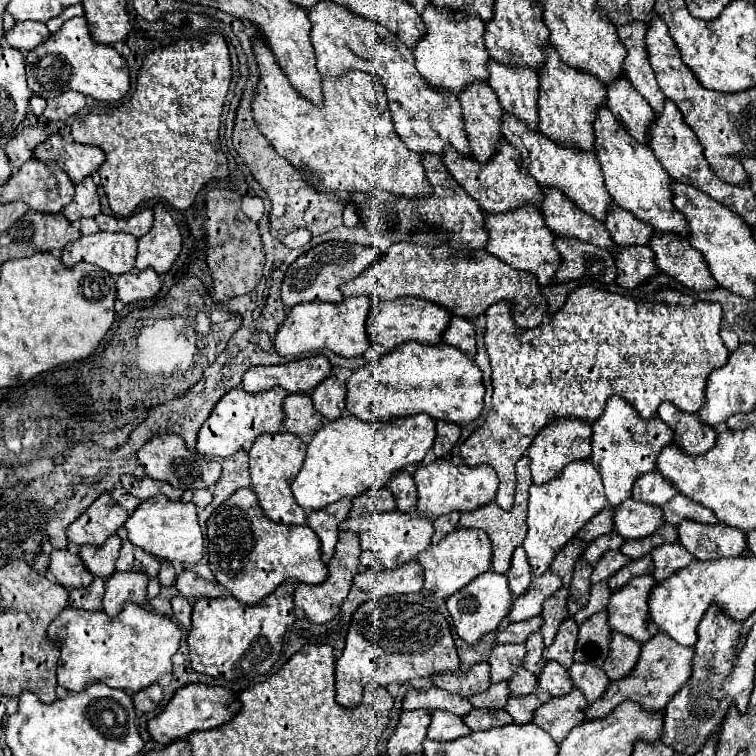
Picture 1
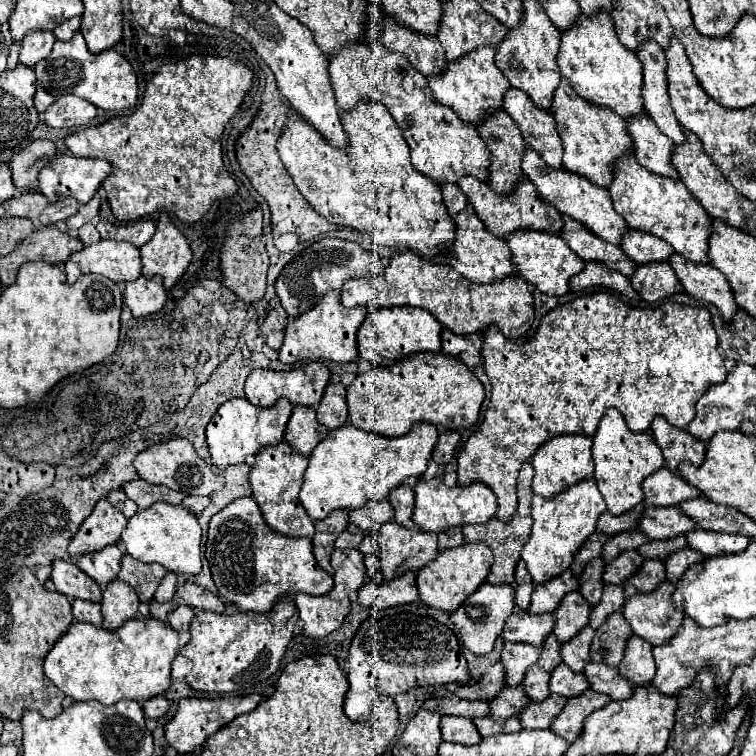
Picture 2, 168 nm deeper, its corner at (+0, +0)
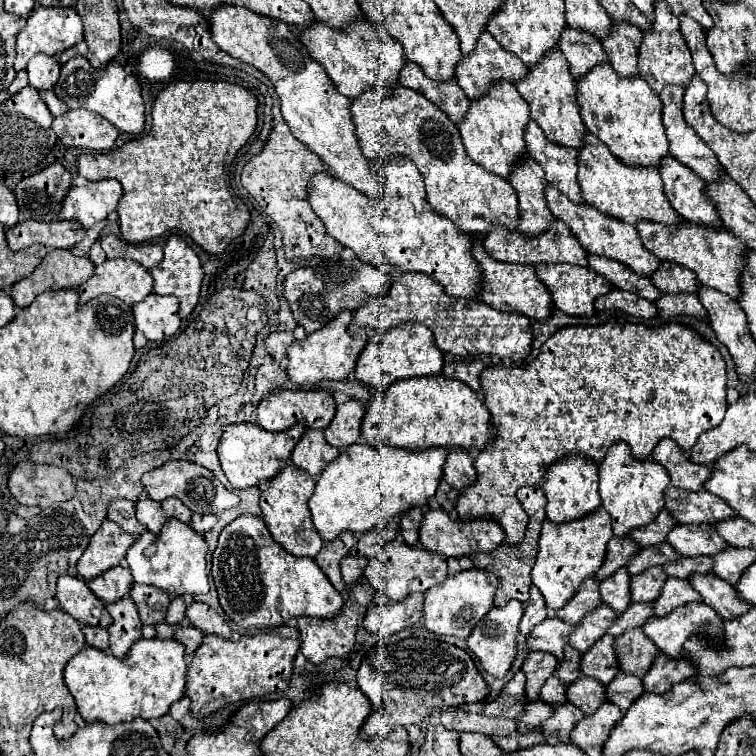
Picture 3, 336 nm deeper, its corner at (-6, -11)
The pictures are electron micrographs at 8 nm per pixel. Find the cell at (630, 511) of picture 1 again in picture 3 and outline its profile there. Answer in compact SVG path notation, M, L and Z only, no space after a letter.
M676 524L666 542L680 556L714 556L728 546L710 524Z

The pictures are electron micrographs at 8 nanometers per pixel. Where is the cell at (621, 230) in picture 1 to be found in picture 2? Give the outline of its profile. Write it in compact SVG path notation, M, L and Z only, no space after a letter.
M628 229L628 233L622 239L624 253L638 265L646 263L664 263L672 255L672 245L660 241L658 237L650 233L640 233L634 229Z

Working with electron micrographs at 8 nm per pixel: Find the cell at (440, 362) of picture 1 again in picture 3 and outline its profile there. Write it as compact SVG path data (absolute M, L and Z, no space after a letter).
M444 374L398 380L384 394L372 396L360 432L372 446L394 446L404 450L424 450L430 446L464 450L474 446L482 450L492 438L490 412L484 402L468 384Z

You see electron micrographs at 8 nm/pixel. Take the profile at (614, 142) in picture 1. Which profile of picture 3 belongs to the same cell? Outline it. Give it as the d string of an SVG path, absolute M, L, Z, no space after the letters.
M682 218L674 226L654 222L654 220L638 220L636 230L638 230L638 236L640 236L644 248L648 252L652 252L658 260L678 262L678 264L690 268L702 284L716 288L718 292L724 292L724 294L732 296L734 300L738 298L738 294L740 294L738 276L744 266L742 254L748 248L746 248L746 244L742 244L742 240L734 238L732 232L710 228L710 226L706 228L706 224L696 224L686 218Z

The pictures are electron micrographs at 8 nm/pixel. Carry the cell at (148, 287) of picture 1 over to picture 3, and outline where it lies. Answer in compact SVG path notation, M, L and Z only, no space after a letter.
M148 294L142 302L132 306L136 328L152 342L168 340L180 328L176 296Z

